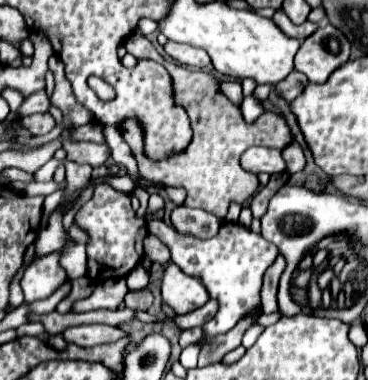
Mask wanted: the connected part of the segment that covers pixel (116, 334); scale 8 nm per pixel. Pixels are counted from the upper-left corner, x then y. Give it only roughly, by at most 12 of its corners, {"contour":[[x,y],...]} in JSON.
{"contour":[[102,323],[68,327],[66,343],[94,347],[114,343],[124,329]]}

